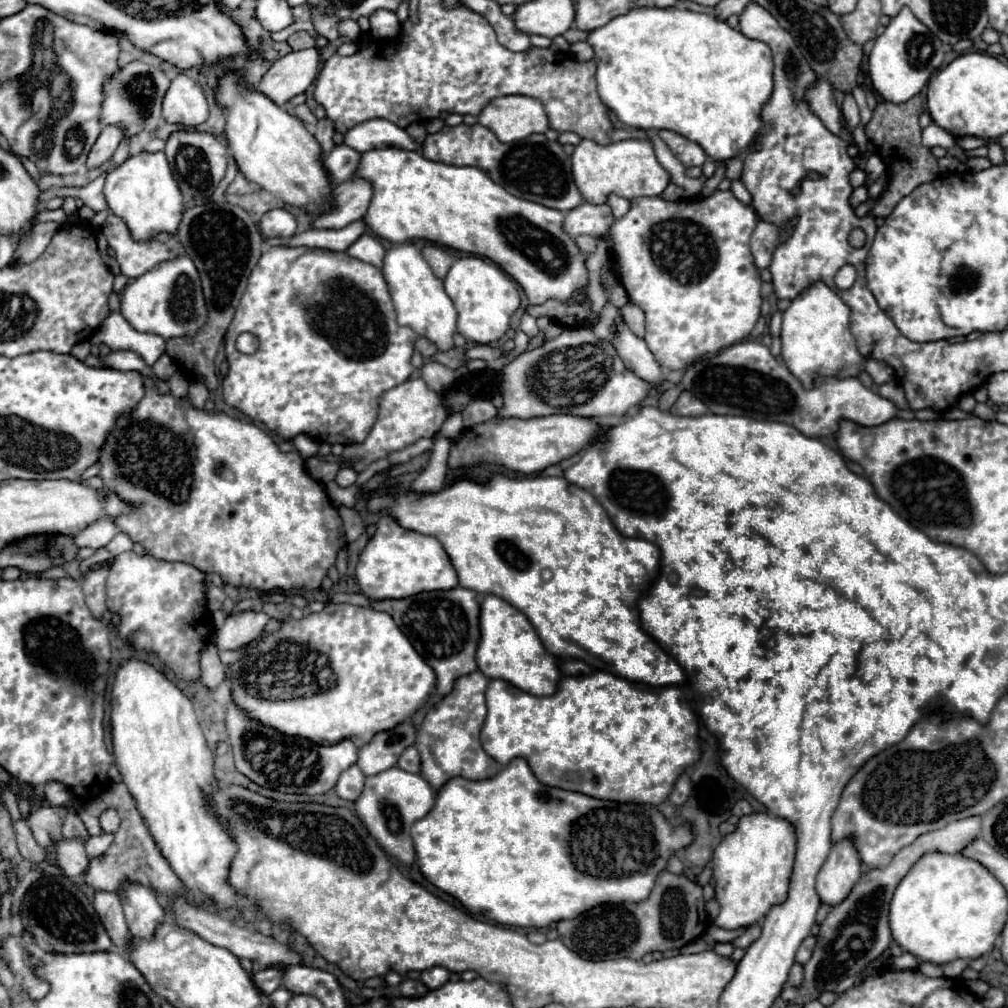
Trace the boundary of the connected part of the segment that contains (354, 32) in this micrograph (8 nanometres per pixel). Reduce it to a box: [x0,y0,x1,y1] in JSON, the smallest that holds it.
[339,21,361,41]

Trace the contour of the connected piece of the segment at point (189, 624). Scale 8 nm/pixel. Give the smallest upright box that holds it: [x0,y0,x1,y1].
[107,551,215,683]

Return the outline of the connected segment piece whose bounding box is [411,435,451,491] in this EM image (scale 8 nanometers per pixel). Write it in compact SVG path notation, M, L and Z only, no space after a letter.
M439 435L435 439L435 447L431 453L431 461L425 471L411 483L413 491L439 491L445 485L445 471L447 471L447 457L451 449L451 439Z

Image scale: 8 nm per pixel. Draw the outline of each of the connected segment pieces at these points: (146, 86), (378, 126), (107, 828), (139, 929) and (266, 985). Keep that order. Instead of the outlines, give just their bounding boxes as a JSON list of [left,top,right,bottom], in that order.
[[101,61,169,141],[343,119,417,153],[101,809,119,833],[119,883,165,941],[253,967,285,995]]

